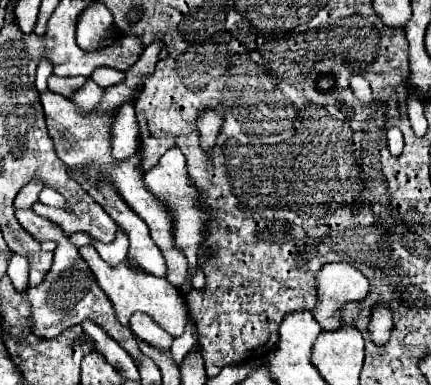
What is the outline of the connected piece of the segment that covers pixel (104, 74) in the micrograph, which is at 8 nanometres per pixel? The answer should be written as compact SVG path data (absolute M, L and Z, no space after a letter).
M96 67L92 77L92 81L96 81L100 87L110 87L110 85L116 85L124 79L124 73L118 71L118 69L112 69L112 67Z

